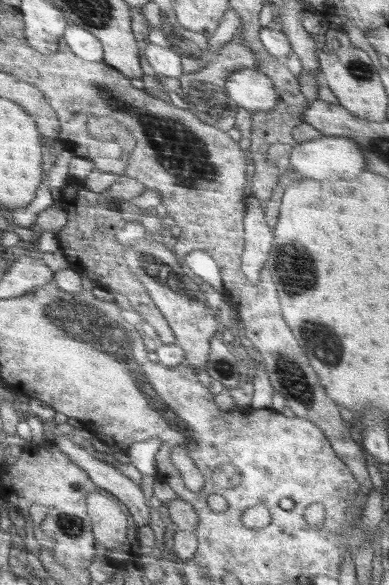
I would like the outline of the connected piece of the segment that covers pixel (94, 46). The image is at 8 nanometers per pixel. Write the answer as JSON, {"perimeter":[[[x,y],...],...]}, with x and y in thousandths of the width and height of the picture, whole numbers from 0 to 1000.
{"perimeter":[[[198,41],[177,44],[162,65],[208,99],[234,106],[272,103],[272,85],[262,68],[254,68],[252,62],[229,51],[219,51],[211,44]]]}

